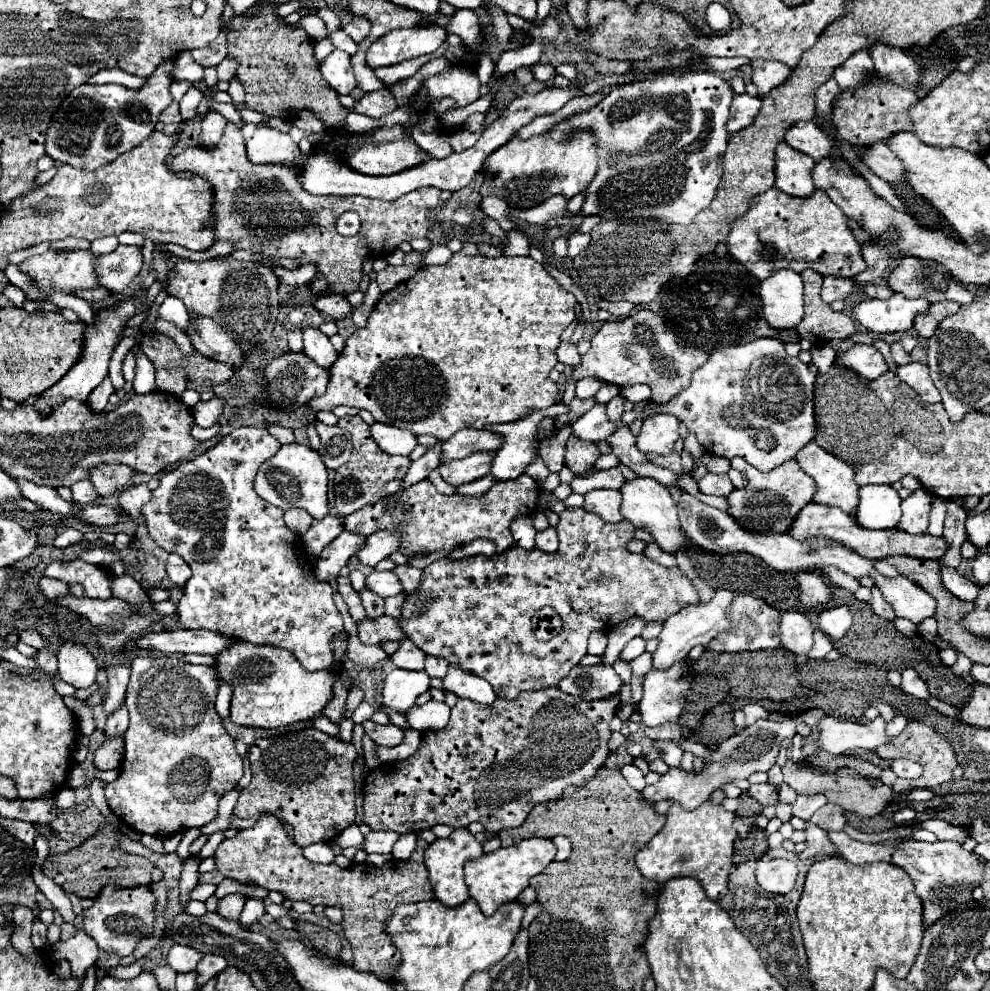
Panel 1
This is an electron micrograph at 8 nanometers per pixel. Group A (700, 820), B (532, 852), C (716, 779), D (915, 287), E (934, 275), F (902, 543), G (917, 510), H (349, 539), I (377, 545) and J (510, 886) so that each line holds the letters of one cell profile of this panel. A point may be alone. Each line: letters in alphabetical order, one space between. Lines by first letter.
A
B J
C
D E
F
G
H
I

